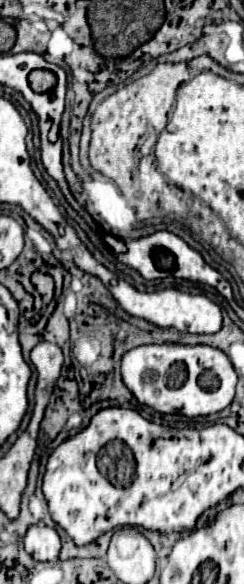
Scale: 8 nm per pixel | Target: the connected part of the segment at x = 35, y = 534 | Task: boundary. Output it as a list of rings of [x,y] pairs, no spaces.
[[[45,523],[31,525],[23,537],[25,551],[37,561],[53,561],[59,555],[61,539],[57,531]]]

